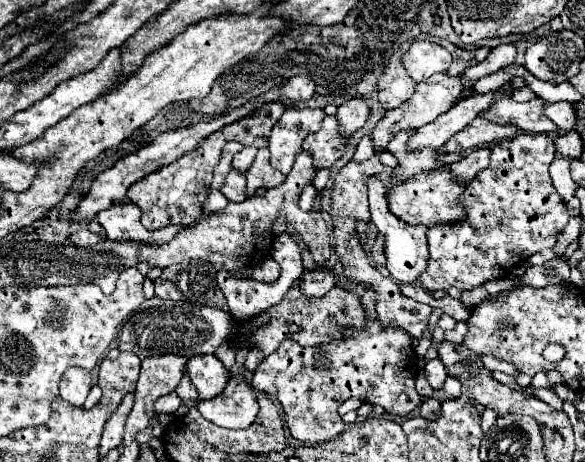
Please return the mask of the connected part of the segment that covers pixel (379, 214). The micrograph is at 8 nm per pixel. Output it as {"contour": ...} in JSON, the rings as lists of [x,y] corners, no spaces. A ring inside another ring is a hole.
{"contour":[[[371,177],[367,179],[367,187],[369,187],[369,209],[371,209],[371,221],[375,223],[375,227],[379,229],[379,233],[383,233],[385,237],[385,257],[387,257],[387,269],[391,273],[391,277],[401,285],[415,285],[419,281],[419,275],[423,273],[423,267],[427,267],[427,227],[425,225],[409,225],[403,223],[401,219],[397,219],[385,201],[385,187],[381,183],[379,177]]]}

